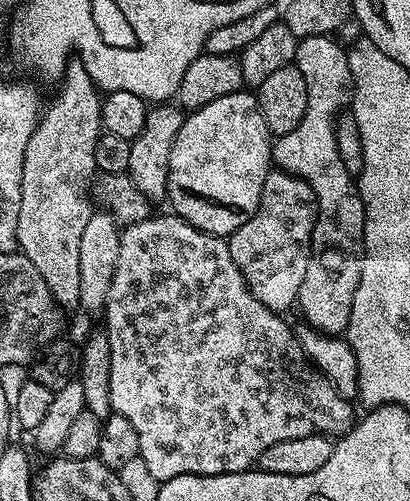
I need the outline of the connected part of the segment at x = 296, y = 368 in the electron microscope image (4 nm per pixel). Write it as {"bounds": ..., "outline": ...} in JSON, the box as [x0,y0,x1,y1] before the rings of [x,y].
{"bounds":[102,214,354,482],"outline":[[[153,214],[147,220],[138,222],[137,224],[127,225],[120,233],[120,245],[118,246],[118,262],[114,266],[114,278],[110,282],[110,290],[108,297],[104,303],[102,319],[104,319],[103,327],[108,334],[110,342],[110,402],[112,403],[112,412],[122,418],[130,418],[134,430],[138,430],[138,446],[140,447],[140,457],[146,462],[150,474],[154,474],[154,478],[161,482],[181,476],[182,474],[194,474],[195,476],[213,476],[214,474],[226,474],[227,472],[247,472],[259,461],[260,455],[263,454],[270,446],[274,446],[274,442],[286,442],[290,438],[306,438],[313,433],[329,438],[339,438],[344,433],[352,429],[354,423],[354,415],[352,416],[352,408],[349,397],[341,396],[340,391],[333,386],[317,368],[313,368],[311,360],[304,354],[304,348],[300,344],[300,337],[290,325],[284,321],[283,315],[271,312],[266,306],[262,306],[262,302],[258,302],[258,298],[254,298],[254,294],[246,286],[246,282],[242,278],[242,274],[238,270],[238,266],[234,262],[234,258],[230,258],[230,250],[228,249],[227,239],[219,236],[212,236],[209,232],[198,230],[194,225],[187,224],[184,219],[175,214],[167,214],[168,216],[159,216]]]}

